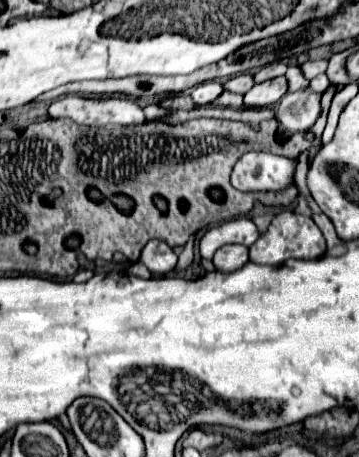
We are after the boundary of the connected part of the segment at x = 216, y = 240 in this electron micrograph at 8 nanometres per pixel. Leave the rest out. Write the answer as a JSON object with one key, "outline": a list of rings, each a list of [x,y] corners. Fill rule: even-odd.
{"outline":[[[238,217],[232,221],[220,223],[216,227],[210,227],[204,233],[204,237],[200,239],[200,255],[204,259],[212,259],[216,249],[226,243],[244,243],[250,247],[258,237],[260,237],[260,233],[258,233],[256,225],[252,223],[252,219]]]}

